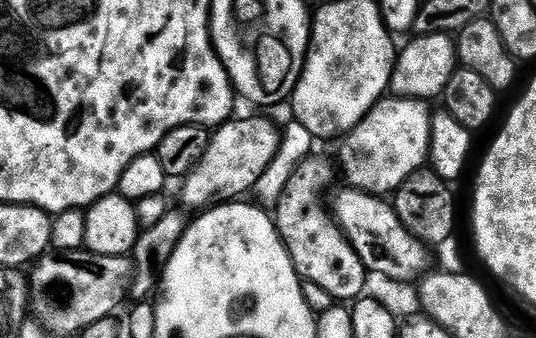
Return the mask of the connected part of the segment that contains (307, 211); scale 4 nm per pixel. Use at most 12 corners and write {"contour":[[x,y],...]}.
{"contour":[[319,160],[293,174],[275,226],[304,281],[334,301],[369,273],[319,197]]}

